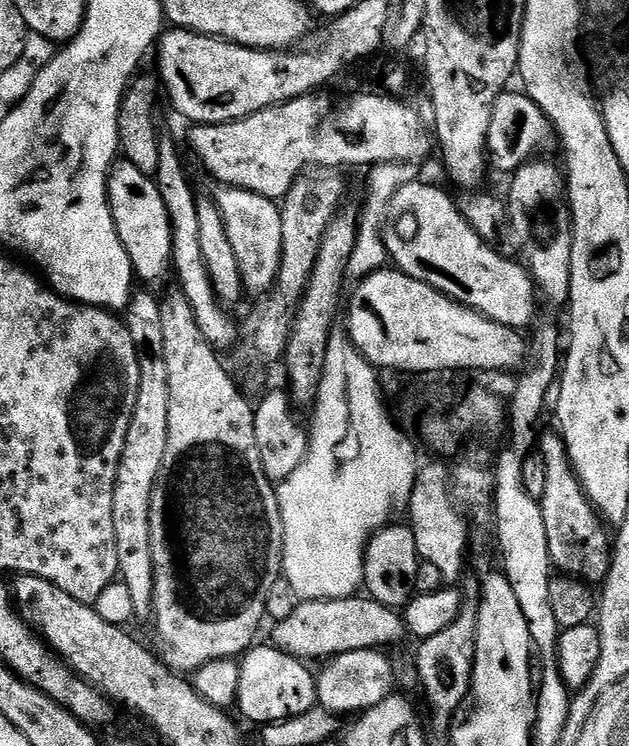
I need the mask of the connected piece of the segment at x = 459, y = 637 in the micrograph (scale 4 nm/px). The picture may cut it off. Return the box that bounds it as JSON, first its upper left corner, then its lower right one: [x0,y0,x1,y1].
[416,599,478,729]

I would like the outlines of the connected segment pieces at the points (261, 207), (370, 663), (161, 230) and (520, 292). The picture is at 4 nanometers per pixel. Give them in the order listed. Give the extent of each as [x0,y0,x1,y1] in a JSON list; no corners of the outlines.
[[214,187,283,294],[316,648,397,714],[108,158,173,286],[384,183,538,330]]

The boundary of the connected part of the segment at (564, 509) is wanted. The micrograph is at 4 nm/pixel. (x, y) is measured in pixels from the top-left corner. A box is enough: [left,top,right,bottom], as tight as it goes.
[538,435,613,582]

